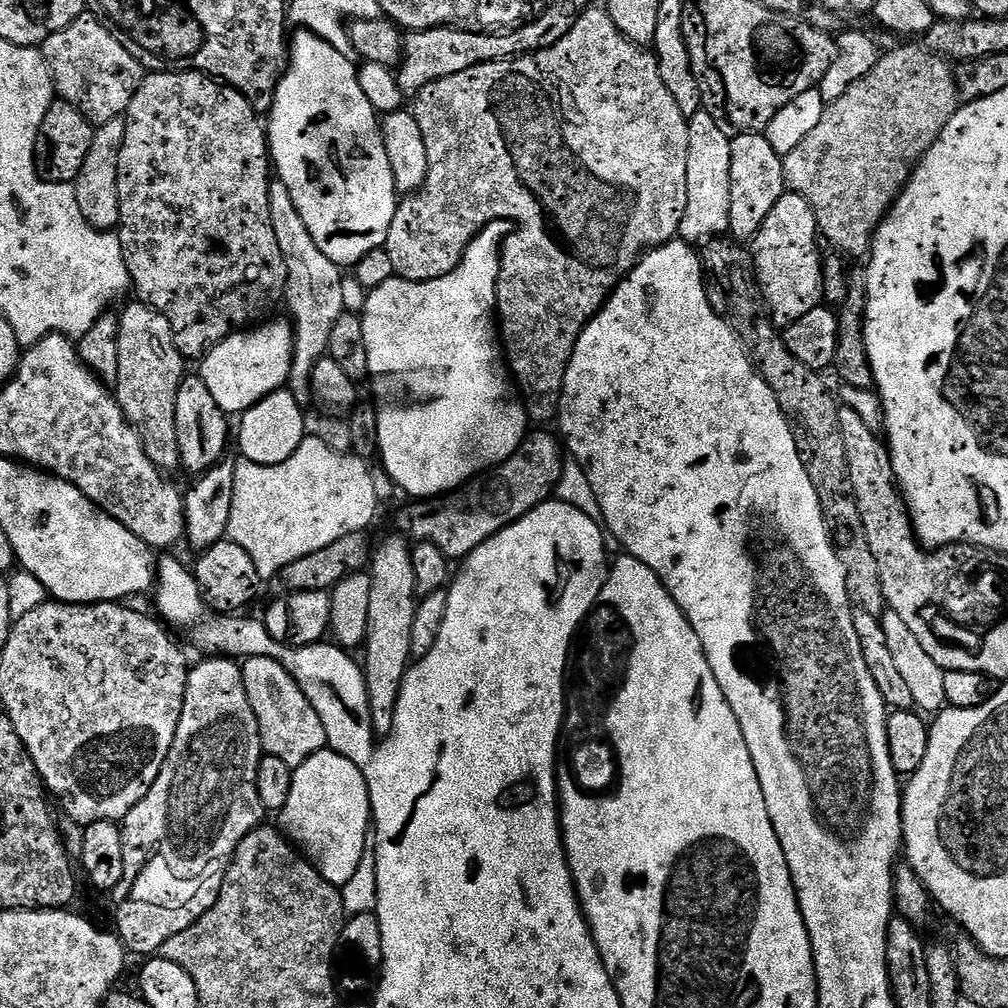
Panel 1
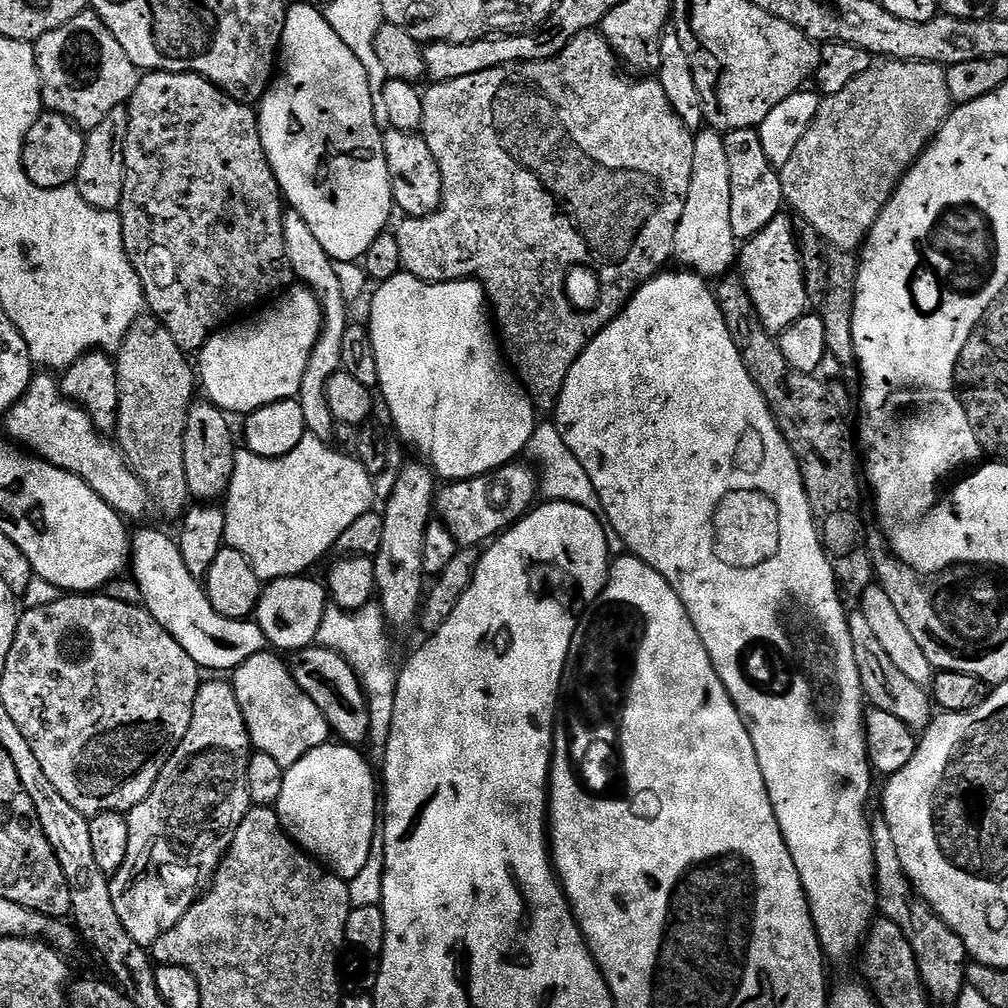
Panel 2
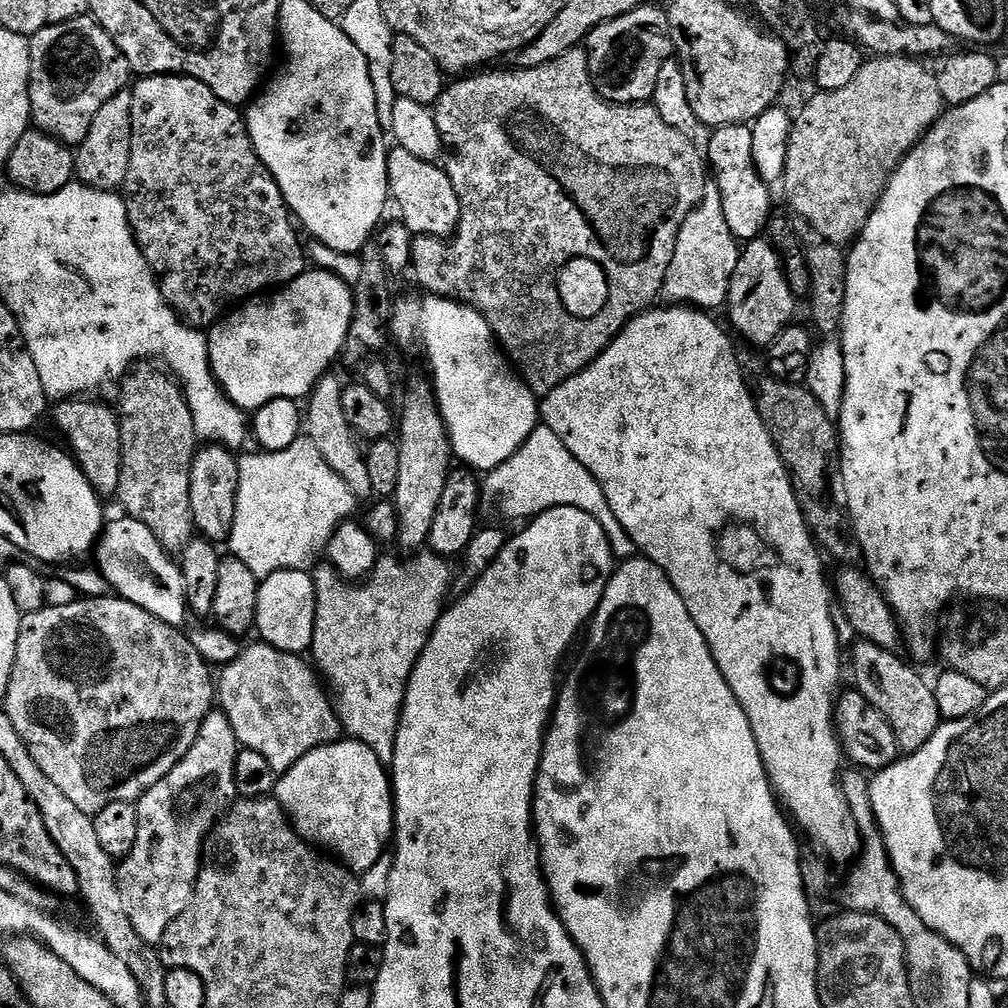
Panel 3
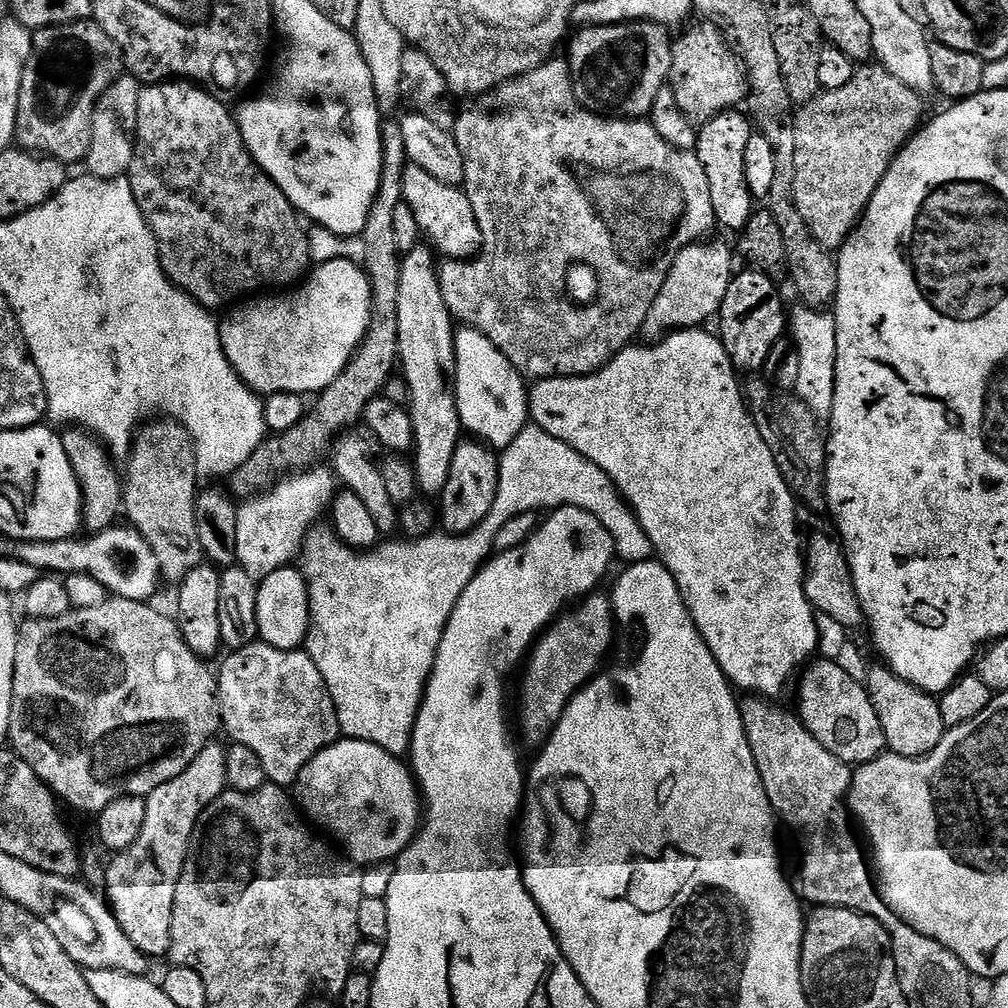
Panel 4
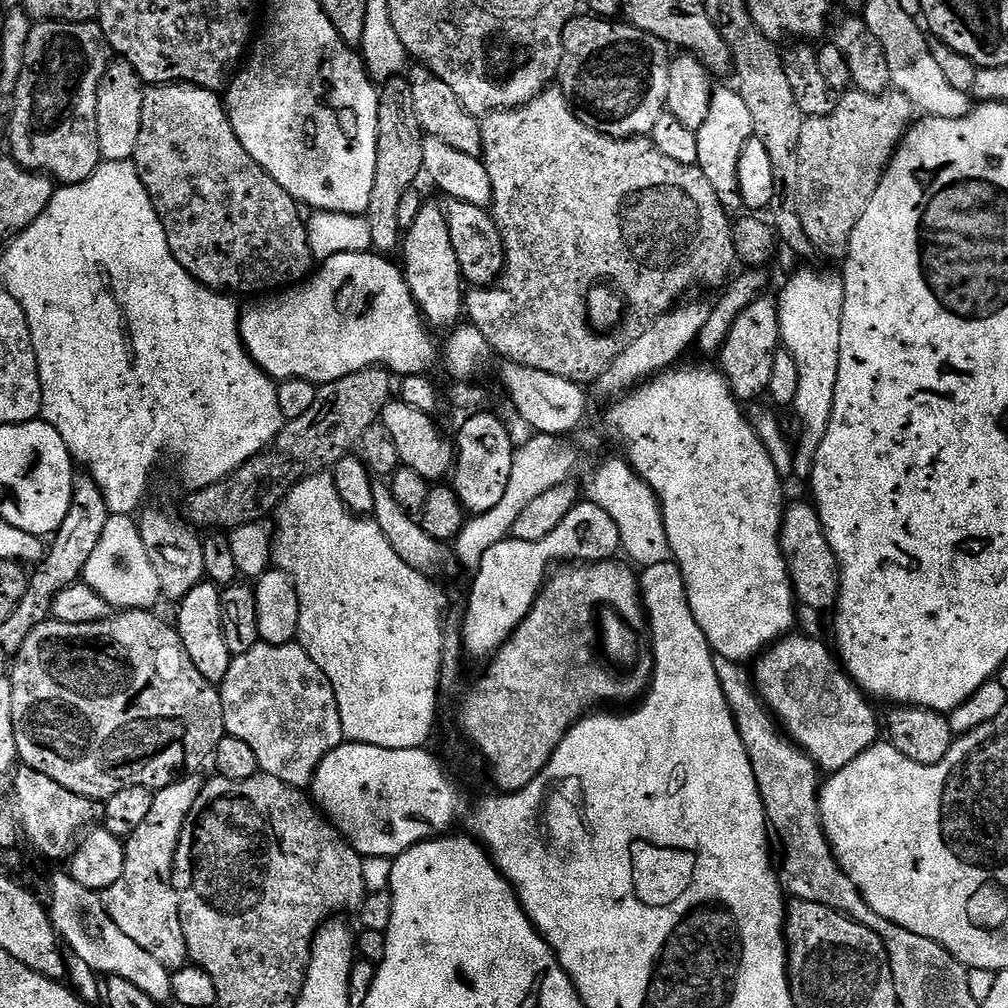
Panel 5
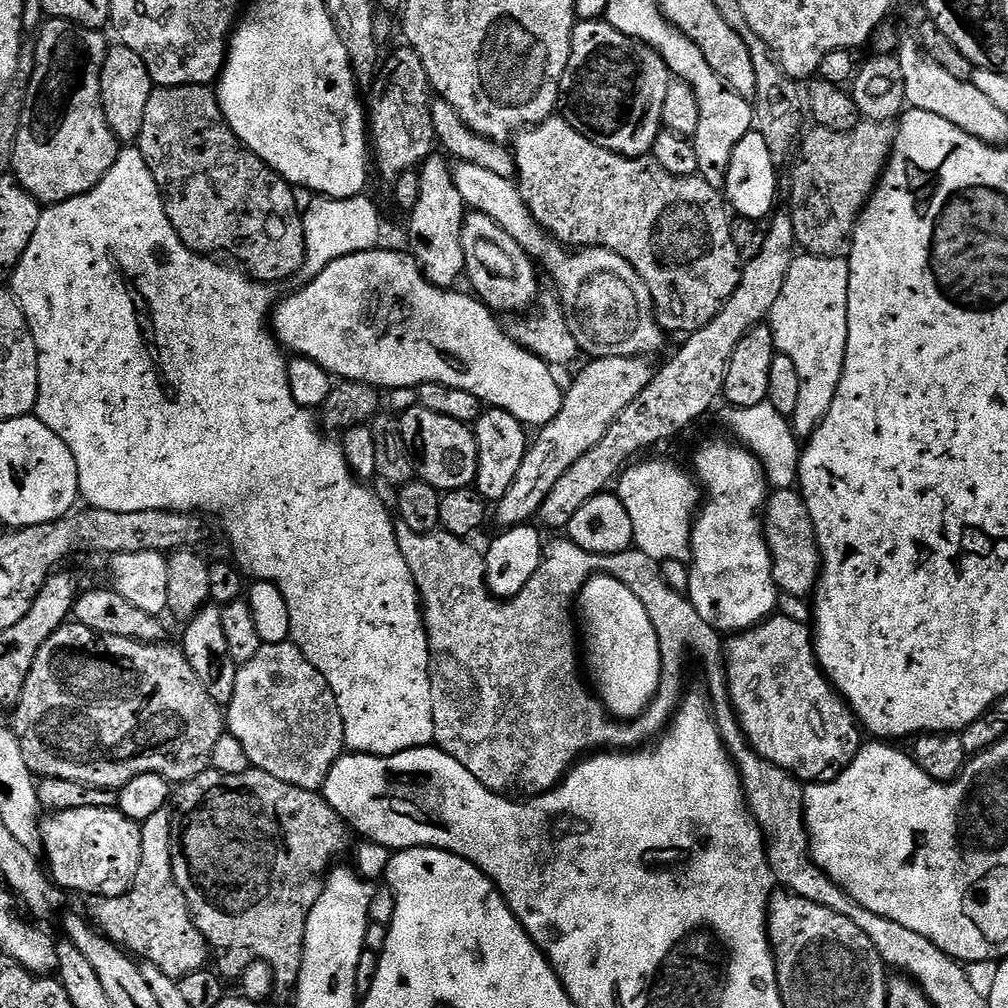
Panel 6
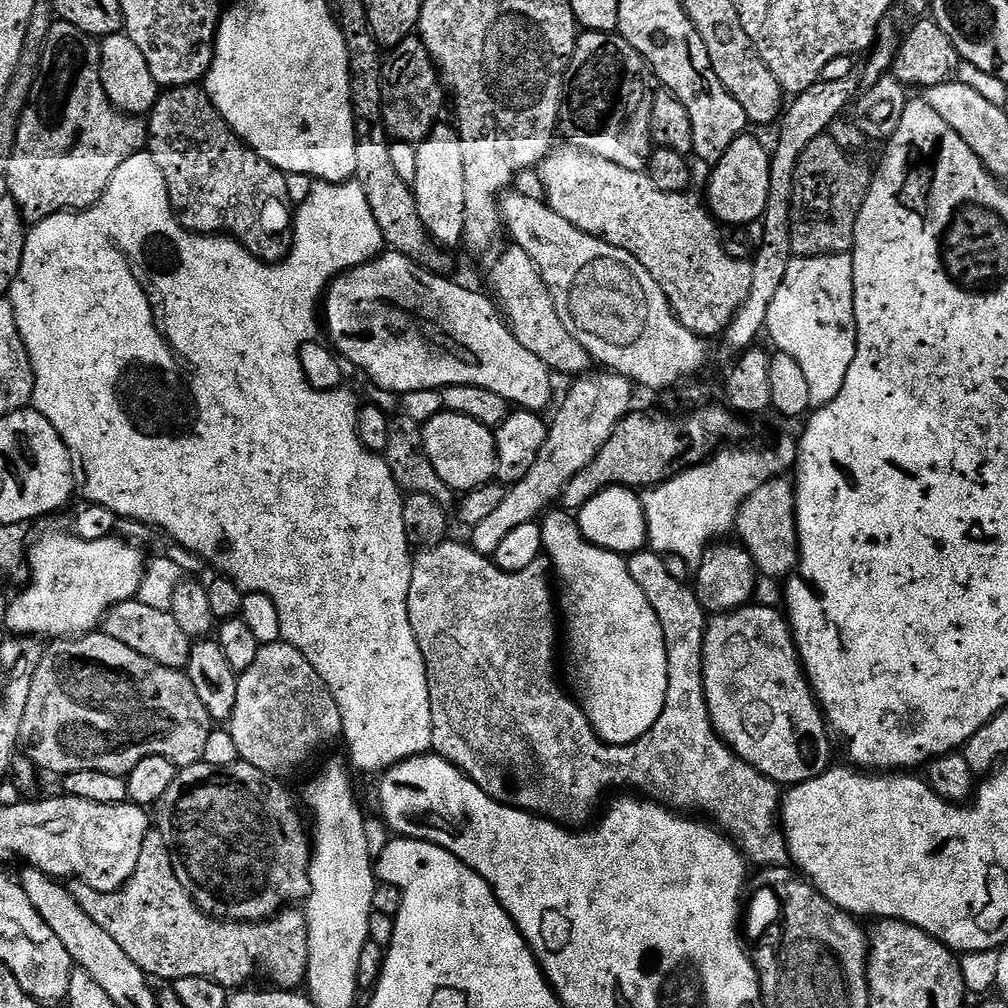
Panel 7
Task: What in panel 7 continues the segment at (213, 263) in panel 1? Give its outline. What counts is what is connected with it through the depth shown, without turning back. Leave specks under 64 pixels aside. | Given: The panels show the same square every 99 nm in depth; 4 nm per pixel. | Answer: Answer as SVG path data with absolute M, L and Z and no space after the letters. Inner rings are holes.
M187 84L161 91L146 123L146 150L154 162L158 162L162 178L166 178L172 208L186 231L198 232L202 236L227 234L247 252L268 264L278 264L288 257L288 251L292 249L290 233L294 228L294 204L288 201L289 177L266 162L262 154L254 151L232 129L203 87Z

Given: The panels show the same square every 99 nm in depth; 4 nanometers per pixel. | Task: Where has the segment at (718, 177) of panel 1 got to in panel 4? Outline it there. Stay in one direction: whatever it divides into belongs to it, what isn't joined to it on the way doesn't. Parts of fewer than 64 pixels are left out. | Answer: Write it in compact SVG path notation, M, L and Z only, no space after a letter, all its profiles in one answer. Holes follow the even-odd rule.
M712 242L685 244L673 255L666 282L662 282L662 290L658 290L658 298L654 298L654 306L650 306L644 319L642 336L645 341L663 340L669 332L707 325L707 320L719 313L734 275L734 252L724 244L708 243Z

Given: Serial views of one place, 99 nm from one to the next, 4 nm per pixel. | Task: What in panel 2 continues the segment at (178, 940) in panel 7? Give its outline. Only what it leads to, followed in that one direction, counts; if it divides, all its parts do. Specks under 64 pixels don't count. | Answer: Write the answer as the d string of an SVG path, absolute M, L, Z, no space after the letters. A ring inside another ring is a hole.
M208 679L201 683L198 698L194 698L194 714L186 738L162 766L162 774L158 774L158 782L154 782L148 797L127 813L130 846L126 846L126 862L110 880L114 910L118 910L126 934L145 946L166 934L196 903L198 896L192 891L200 884L200 871L215 872L221 856L228 853L238 826L253 807L250 790L246 790L246 766L254 749L242 710L227 679Z

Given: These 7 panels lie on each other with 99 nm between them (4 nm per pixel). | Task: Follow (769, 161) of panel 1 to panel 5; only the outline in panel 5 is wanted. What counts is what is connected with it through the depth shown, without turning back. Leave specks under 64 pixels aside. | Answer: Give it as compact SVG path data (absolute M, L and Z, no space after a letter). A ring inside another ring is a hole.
M713 87L706 122L702 122L696 137L698 138L696 167L702 170L702 174L706 174L710 186L714 186L714 194L718 194L718 202L722 202L722 206L730 214L739 213L742 201L738 186L738 158L742 158L742 146L746 146L746 142L753 139L753 134L750 110L746 107L746 102L742 102L739 91L735 87Z

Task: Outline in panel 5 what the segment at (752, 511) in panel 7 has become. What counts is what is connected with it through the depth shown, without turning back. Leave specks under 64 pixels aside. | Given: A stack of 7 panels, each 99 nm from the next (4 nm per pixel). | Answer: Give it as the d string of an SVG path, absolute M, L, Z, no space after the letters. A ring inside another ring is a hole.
M789 503L784 509L784 521L780 527L780 549L784 552L784 560L788 564L788 577L792 580L793 593L801 605L813 608L816 612L835 609L836 599L840 596L840 564L836 561L834 550L824 533L820 516L811 503Z

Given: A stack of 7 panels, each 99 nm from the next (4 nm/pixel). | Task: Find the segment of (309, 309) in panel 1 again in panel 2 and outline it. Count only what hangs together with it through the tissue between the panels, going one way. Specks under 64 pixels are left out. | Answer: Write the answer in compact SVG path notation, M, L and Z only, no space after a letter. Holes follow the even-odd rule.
M288 210L284 214L284 241L286 242L286 258L288 267L297 281L303 282L318 298L320 309L324 311L324 325L320 331L318 342L310 354L310 362L306 362L306 374L302 374L302 386L298 397L302 406L302 418L305 429L319 440L331 441L336 428L336 419L330 414L330 406L326 402L326 382L341 371L342 338L346 334L350 317L348 317L349 301L342 298L342 286L338 283L336 264L322 250L322 242L314 238L310 226L306 226L306 218L302 214Z

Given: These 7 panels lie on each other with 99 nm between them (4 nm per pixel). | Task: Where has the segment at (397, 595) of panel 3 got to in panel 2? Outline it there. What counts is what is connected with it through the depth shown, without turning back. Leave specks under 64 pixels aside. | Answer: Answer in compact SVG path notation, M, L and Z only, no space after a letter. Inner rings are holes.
M330 606L324 611L322 626L316 635L319 647L334 650L356 671L356 677L360 679L360 687L363 688L368 702L368 740L376 750L382 750L386 746L390 738L390 726L394 722L394 698L398 672L395 667L392 669L392 640L388 637L388 628L390 629L389 621L379 607L369 606L359 608L356 612L347 612L345 608Z

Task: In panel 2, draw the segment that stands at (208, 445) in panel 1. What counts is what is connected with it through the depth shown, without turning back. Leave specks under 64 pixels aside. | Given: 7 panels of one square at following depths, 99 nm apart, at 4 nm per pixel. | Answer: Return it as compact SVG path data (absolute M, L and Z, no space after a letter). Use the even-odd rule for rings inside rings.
M207 398L197 399L188 411L184 435L184 461L186 486L193 501L216 502L228 491L234 474L234 458L238 451L237 445L232 445L232 428L228 425L228 420L229 417Z

